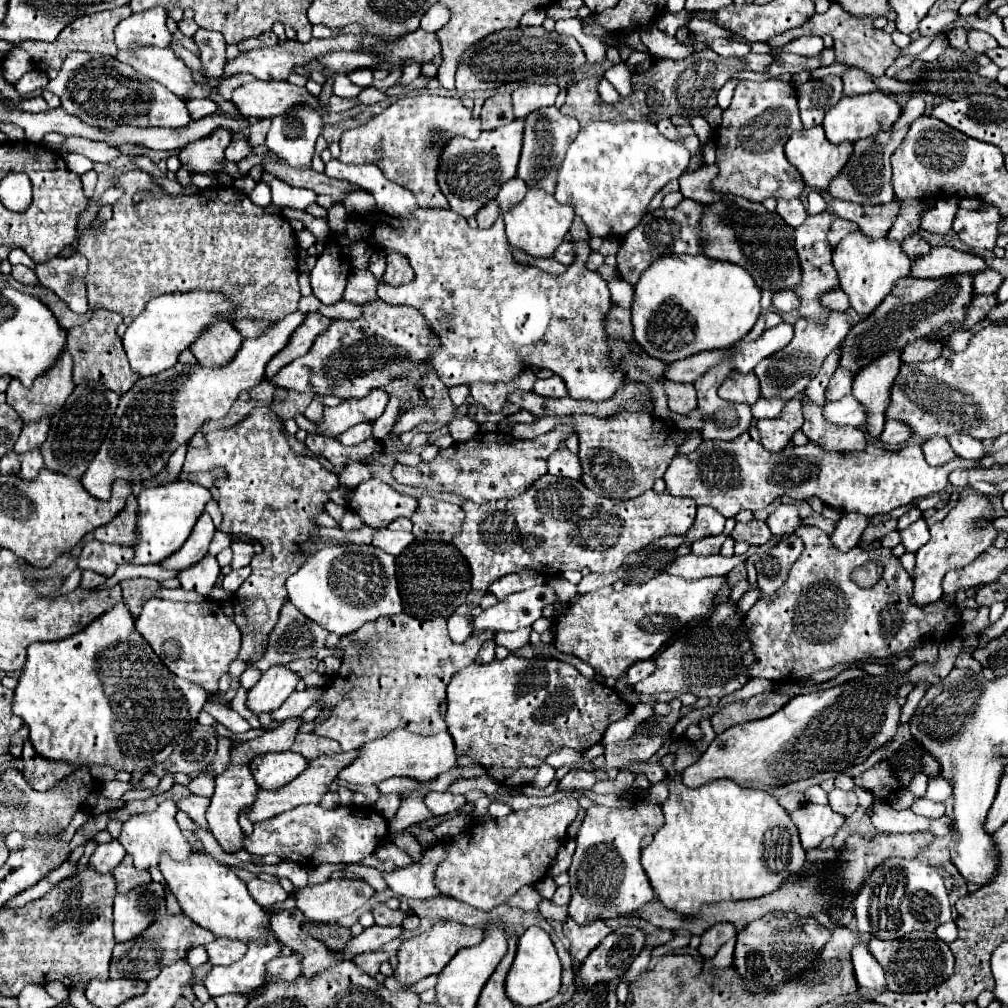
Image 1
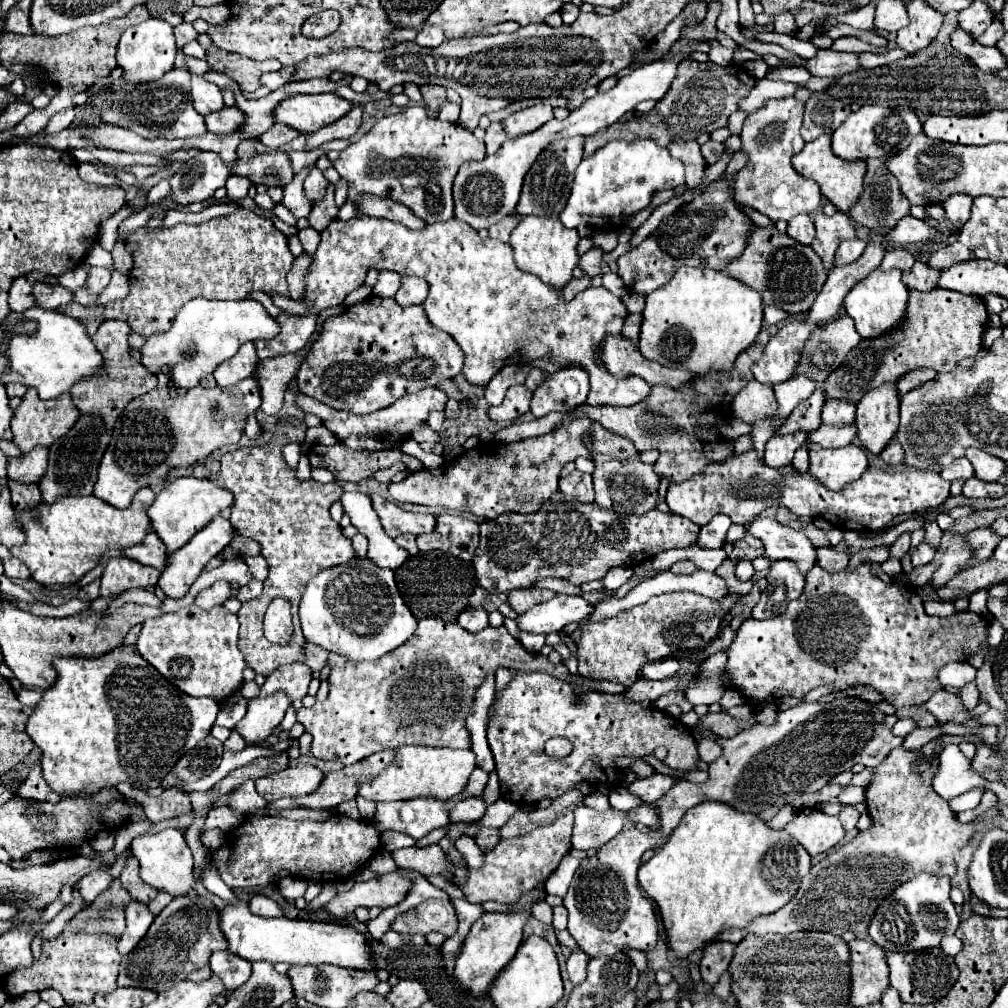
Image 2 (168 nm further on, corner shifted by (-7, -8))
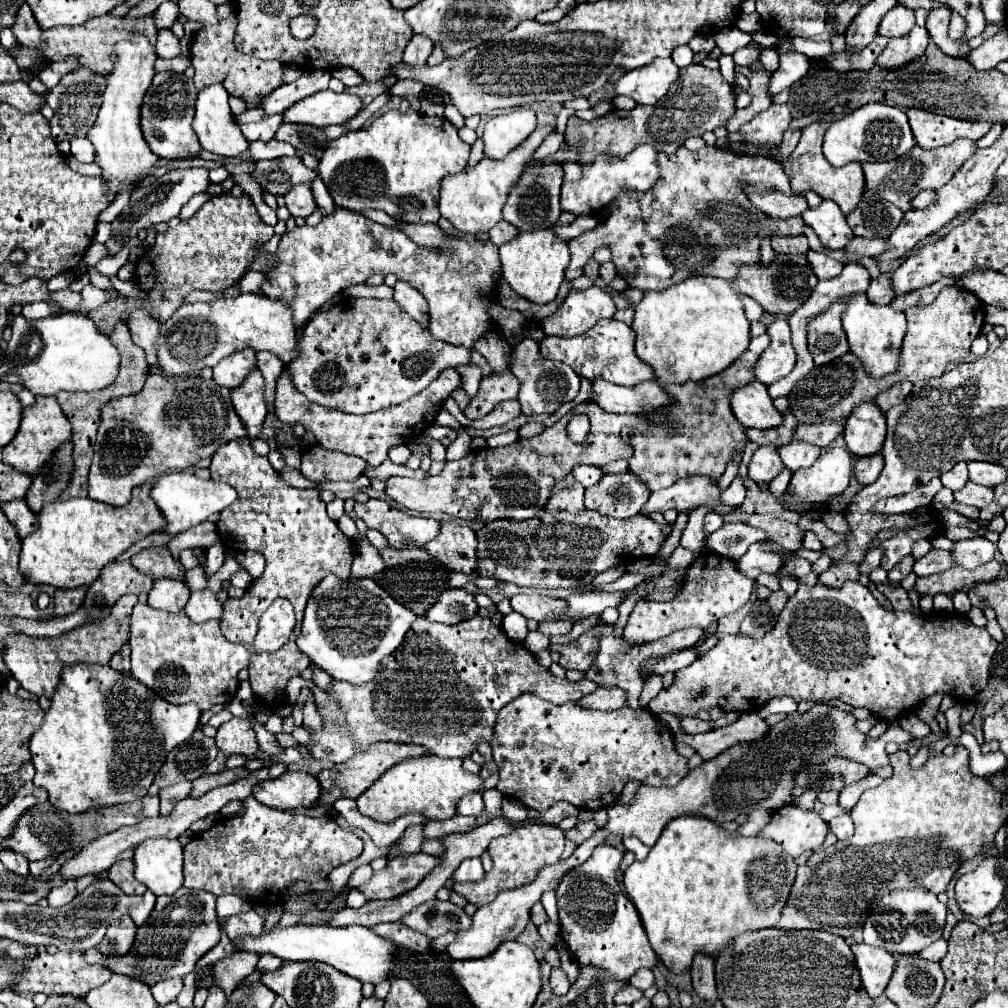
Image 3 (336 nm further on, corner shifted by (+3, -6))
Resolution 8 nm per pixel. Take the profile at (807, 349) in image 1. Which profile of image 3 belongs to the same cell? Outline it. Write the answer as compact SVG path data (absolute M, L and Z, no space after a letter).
M834 302L828 310L808 322L808 350L816 366L822 366L848 352L846 334L840 322L842 302Z

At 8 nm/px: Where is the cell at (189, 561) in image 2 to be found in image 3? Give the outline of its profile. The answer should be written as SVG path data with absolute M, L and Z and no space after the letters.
M162 578L162 580L154 580L154 588L148 594L148 604L158 610L178 612L186 606L188 596L190 596L190 588L182 580Z

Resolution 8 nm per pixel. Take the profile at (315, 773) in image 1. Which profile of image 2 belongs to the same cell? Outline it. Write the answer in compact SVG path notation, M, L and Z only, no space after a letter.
M396 750L376 752L352 766L344 766L338 772L330 772L324 776L320 788L308 796L298 796L296 800L304 808L334 808L344 800L352 800L358 794L358 784L372 782L396 756Z

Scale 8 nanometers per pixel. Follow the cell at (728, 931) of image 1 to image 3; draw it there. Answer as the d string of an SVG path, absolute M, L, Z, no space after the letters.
M696 954L692 968L692 986L698 996L704 1000L714 1002L716 1000L716 982L714 982L714 956L708 954Z

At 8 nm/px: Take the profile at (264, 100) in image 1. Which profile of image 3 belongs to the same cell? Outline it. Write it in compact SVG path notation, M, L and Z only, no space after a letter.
M324 90L298 100L282 116L284 116L284 122L324 128L330 124L344 124L360 108L362 108L362 102L358 96L352 96L348 92L336 94L332 90Z

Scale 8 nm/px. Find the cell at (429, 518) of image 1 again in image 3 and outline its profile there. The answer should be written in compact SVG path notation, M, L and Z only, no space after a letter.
M450 520L440 522L438 538L422 546L438 562L452 572L472 574L476 566L476 534L468 526L454 524Z

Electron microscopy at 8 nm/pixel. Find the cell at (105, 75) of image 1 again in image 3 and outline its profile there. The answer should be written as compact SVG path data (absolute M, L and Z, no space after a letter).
M158 72L150 84L150 90L144 94L144 102L140 108L140 128L144 140L152 148L152 152L160 158L190 158L200 152L198 136L192 128L194 118L194 102L196 102L196 86L192 80L184 80L184 74L176 72Z

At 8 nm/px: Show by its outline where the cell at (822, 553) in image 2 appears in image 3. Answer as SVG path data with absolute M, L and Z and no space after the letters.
M792 558L792 560L788 560L788 562L780 568L778 576L784 574L784 572L792 572L800 582L806 582L808 586L812 586L812 584L818 582L818 574L812 570L812 562L804 560L804 558Z

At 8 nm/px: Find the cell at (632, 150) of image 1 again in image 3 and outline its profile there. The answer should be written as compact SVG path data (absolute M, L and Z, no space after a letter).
M642 144L626 158L612 156L612 154L598 154L598 158L592 164L582 166L582 176L574 182L562 184L562 212L572 212L574 216L580 214L600 214L606 210L622 192L648 192L660 178L660 166L656 162L658 150L650 144Z

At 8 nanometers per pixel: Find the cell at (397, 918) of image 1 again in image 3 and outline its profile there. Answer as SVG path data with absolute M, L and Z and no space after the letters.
M436 898L436 900L424 902L422 906L414 908L410 914L404 914L400 922L404 926L410 926L412 930L426 934L428 938L438 938L446 934L448 930L456 932L456 930L468 928L472 920L464 912L464 908Z

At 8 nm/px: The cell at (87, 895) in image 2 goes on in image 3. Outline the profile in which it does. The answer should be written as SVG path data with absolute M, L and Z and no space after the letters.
M70 878L64 882L64 886L60 888L52 888L50 894L48 894L48 904L58 908L58 906L64 906L64 904L70 904L76 896L76 880Z

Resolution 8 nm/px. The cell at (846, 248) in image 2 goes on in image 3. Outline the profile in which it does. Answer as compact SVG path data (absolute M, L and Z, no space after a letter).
M810 250L810 252L806 254L806 258L808 258L808 262L810 262L814 274L816 274L820 280L834 278L834 276L838 276L838 274L842 272L842 268L844 268L842 262L830 258L830 256L822 254L822 252L812 252L812 250Z

